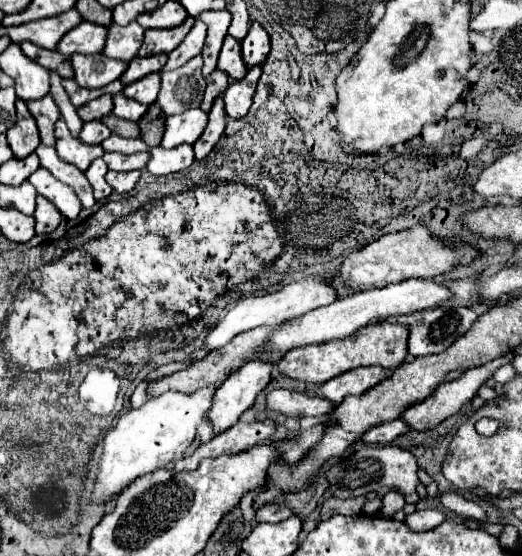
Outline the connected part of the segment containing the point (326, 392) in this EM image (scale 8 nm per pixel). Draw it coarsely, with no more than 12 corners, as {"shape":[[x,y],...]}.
{"shape":[[380,366],[354,368],[320,386],[338,406],[390,376]]}

